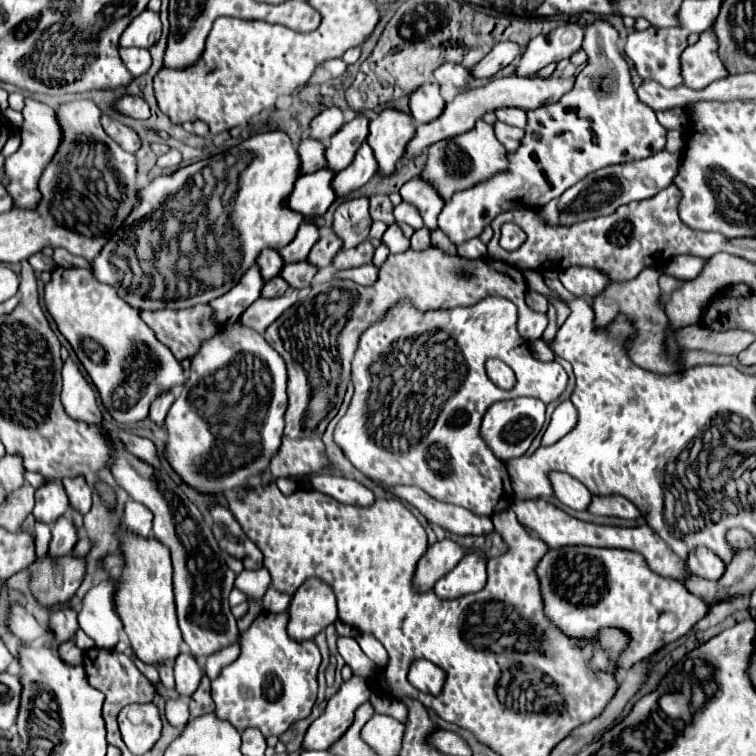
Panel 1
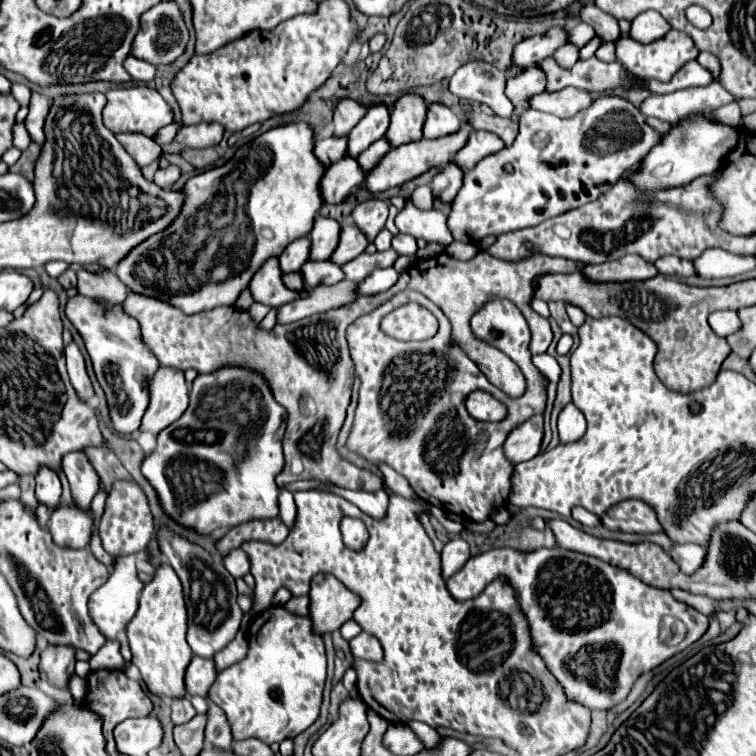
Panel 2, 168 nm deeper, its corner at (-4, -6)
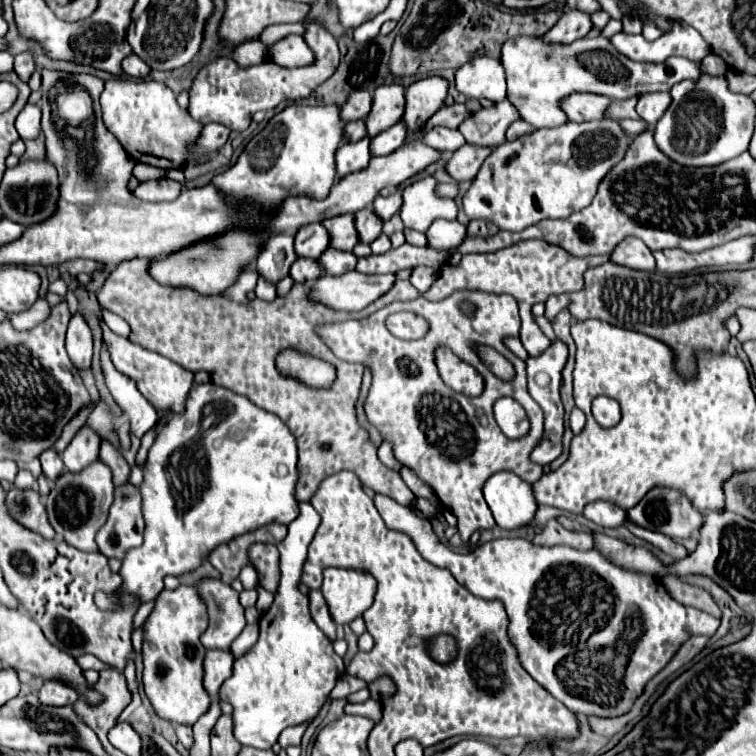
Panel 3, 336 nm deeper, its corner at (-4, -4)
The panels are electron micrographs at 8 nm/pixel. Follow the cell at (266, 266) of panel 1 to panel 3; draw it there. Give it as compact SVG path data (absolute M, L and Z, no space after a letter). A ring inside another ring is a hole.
M312 223L306 227L300 227L296 233L294 249L300 257L312 257L318 259L330 245L328 231L324 231L322 223Z

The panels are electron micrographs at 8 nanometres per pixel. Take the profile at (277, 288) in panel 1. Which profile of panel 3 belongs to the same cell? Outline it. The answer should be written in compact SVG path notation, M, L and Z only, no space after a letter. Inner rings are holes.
M296 259L292 263L290 275L296 283L314 283L324 271L320 271L320 263L316 263L316 259Z

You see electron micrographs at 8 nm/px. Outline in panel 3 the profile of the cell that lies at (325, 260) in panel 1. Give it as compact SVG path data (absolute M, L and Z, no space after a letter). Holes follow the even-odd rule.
M366 207L356 213L356 229L360 233L360 243L372 243L382 233L384 221L372 211L372 207Z

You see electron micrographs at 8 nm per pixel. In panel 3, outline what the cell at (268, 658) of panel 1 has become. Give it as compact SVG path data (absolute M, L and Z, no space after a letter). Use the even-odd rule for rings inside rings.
M300 503L300 515L288 525L288 535L278 543L280 585L268 613L260 617L258 643L234 663L234 673L224 681L220 699L234 707L234 735L242 745L270 749L278 735L292 725L314 719L336 685L344 661L332 649L332 641L314 623L308 607L308 595L298 585L302 579L308 543L316 535L320 515L312 503Z

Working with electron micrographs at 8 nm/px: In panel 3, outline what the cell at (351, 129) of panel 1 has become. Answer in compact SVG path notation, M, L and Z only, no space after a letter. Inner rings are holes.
M398 83L378 87L374 91L372 109L366 117L368 137L376 137L380 131L398 123L404 115L404 87Z

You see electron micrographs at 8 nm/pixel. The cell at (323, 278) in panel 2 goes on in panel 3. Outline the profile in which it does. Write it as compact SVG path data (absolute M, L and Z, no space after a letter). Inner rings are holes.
M330 247L328 251L324 251L324 255L318 261L320 261L320 265L324 267L326 273L342 275L342 273L356 269L356 259L358 257L350 251L336 251L336 249Z

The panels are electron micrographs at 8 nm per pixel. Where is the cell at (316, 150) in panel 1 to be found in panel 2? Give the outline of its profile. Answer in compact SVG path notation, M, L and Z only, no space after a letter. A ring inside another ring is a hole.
M330 137L314 141L314 157L318 157L318 161L322 161L324 167L332 165L334 161L340 161L344 153L346 153L346 137Z

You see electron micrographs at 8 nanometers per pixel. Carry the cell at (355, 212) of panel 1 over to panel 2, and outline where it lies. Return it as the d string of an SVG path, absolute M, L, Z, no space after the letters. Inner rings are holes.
M368 199L356 205L350 217L352 217L352 223L366 235L366 239L374 241L376 233L384 229L384 223L388 217L388 205L380 199Z

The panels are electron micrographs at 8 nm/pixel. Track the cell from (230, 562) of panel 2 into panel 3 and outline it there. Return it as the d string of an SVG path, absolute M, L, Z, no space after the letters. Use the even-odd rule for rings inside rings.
M244 567L244 571L240 573L240 581L244 585L244 589L256 589L258 585L258 575L252 567Z

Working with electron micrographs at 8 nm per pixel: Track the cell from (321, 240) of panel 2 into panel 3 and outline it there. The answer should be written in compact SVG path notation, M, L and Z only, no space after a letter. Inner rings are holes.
M338 215L332 219L322 221L322 225L330 233L330 247L340 249L340 251L352 251L358 245L356 239L356 227L352 227L354 215Z

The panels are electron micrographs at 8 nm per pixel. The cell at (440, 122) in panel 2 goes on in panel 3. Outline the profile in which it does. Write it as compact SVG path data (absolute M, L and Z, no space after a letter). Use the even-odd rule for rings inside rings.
M434 127L432 131L424 135L422 141L428 147L442 151L442 153L454 153L456 149L460 149L466 143L458 129L446 129L446 127Z

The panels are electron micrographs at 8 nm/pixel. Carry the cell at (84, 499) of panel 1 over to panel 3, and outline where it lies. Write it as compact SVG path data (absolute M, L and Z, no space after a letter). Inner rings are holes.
M84 425L62 453L66 469L82 471L84 467L88 467L92 461L98 459L98 447L100 447L100 437L96 435L96 431L92 431L92 427Z

